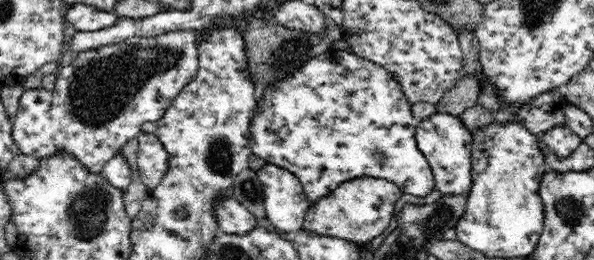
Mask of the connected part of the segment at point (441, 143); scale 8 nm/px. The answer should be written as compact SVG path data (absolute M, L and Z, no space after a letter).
M436 112L420 121L415 138L420 151L427 156L435 181L435 189L443 195L468 195L471 191L472 134L462 120L450 112Z

